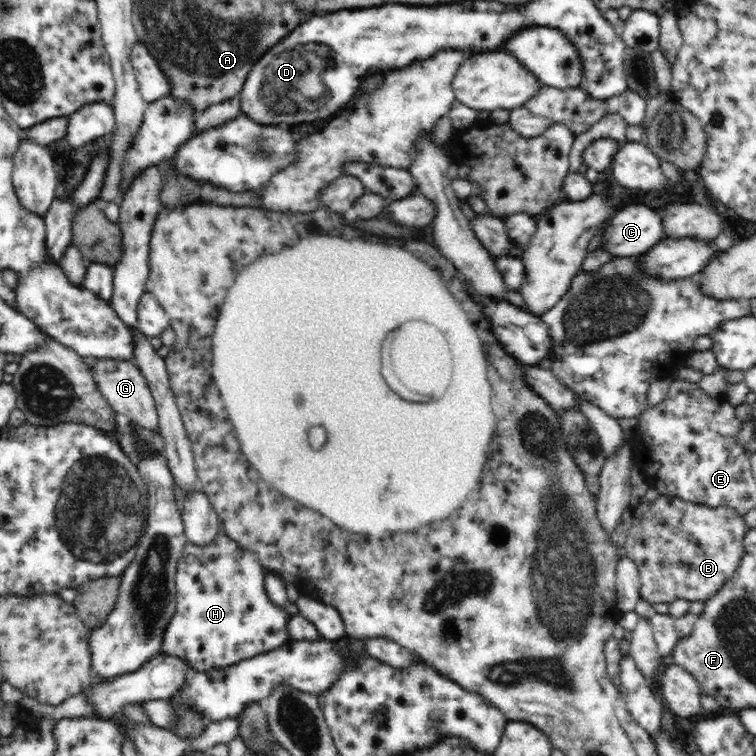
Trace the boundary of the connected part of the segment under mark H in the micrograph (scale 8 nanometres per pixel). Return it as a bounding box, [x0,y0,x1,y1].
[161,530,291,671]

